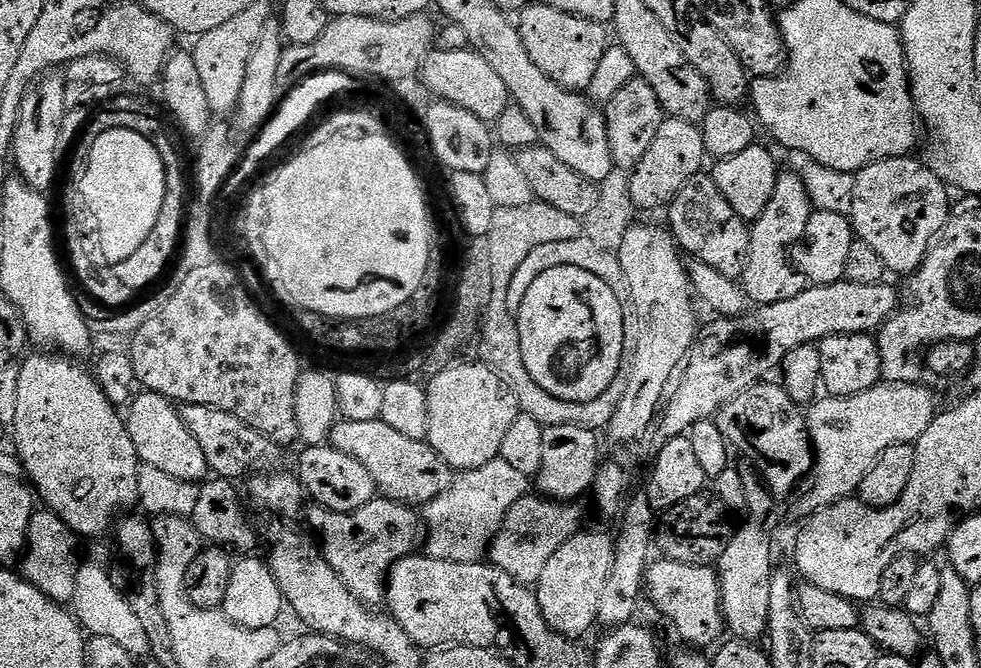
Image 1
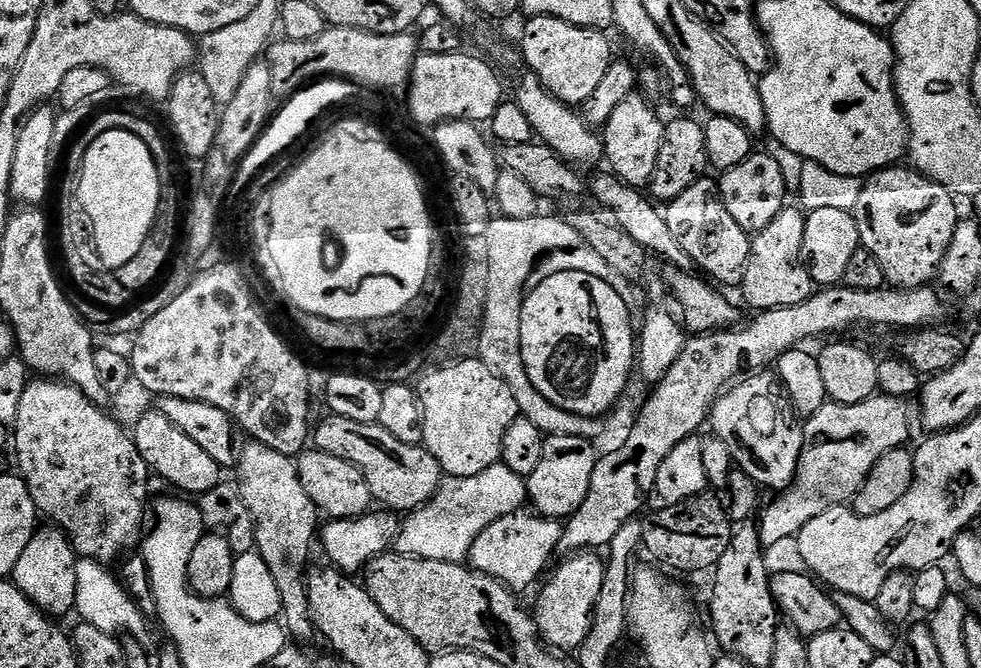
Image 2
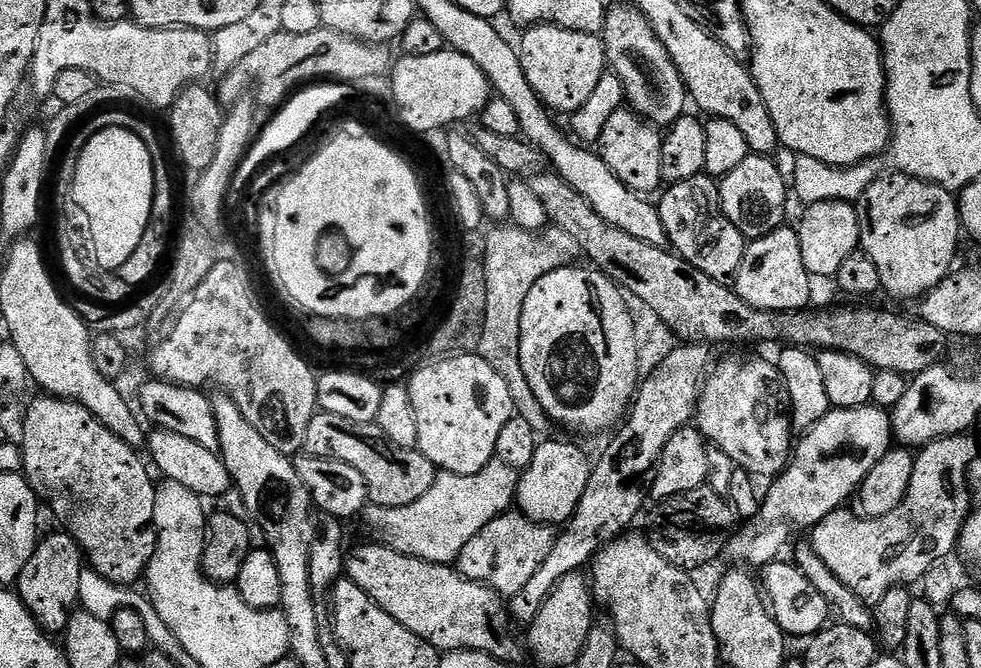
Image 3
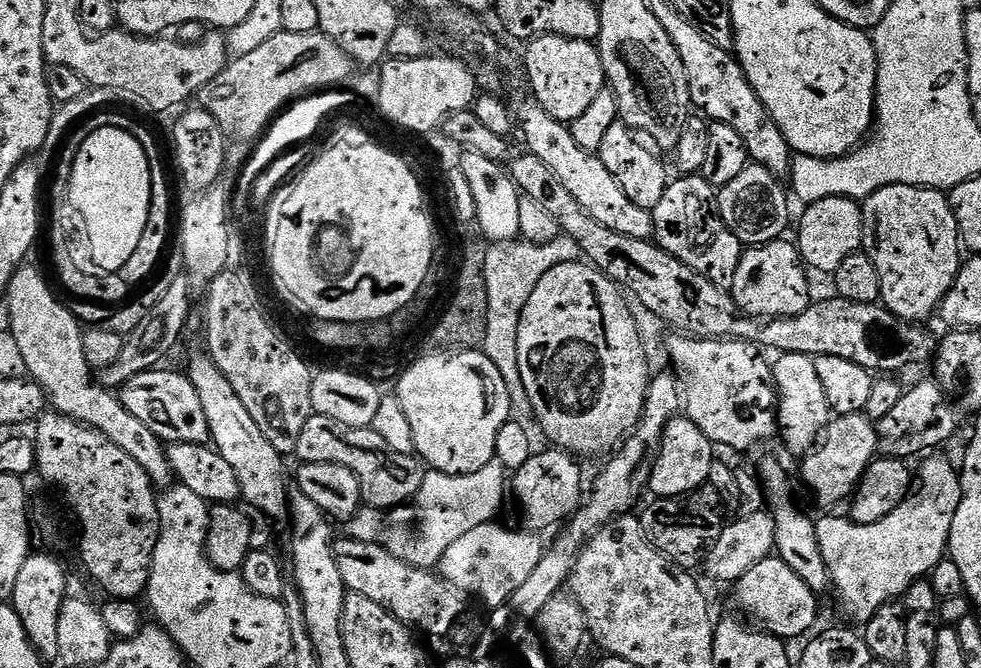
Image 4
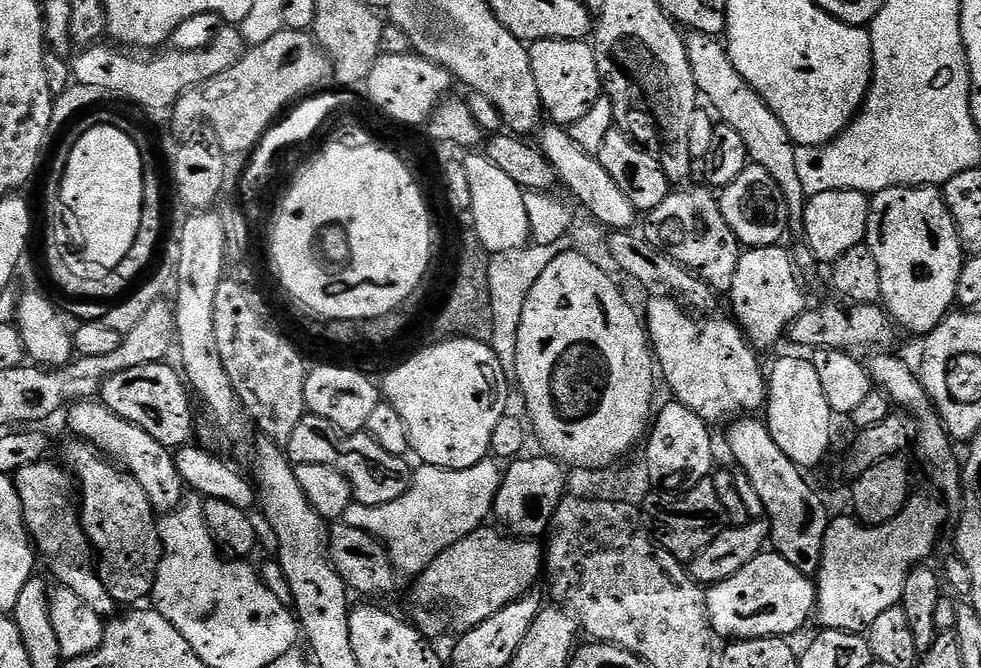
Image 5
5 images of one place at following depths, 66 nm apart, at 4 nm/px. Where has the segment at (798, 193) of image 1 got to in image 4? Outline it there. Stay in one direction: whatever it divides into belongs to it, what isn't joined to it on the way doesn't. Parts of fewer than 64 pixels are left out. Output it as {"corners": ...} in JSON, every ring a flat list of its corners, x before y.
{"corners":[[788,238,745,247,740,253,738,274,730,293,746,315,773,318,801,314,814,300,808,285,809,273,800,259,800,249]]}

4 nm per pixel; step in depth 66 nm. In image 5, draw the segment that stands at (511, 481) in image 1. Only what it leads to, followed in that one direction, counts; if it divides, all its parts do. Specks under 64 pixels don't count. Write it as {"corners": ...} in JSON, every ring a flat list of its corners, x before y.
{"corners":[[492,458,478,462,478,466,470,466,470,470,461,472,438,466,420,466,413,471,412,485,408,487,406,494,402,494,402,498,394,498,394,502,386,502,382,506,366,506,354,502,346,510,343,523,354,526,380,541,388,551,393,569,397,573,417,576,424,572,427,564,434,562,434,558,438,558,438,554,442,554,442,550,454,546,454,542,477,531,483,525,480,523,492,516,492,507,500,489,501,479,501,465]]}

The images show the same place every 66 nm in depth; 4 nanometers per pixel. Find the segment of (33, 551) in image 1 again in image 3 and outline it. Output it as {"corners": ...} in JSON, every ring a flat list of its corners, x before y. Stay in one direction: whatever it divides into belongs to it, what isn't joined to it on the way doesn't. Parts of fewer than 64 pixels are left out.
{"corners":[[57,530,37,543,30,562,16,579,14,591,20,601,30,610,38,626,46,634,62,634,70,622,74,609,79,605,79,576,82,571,82,553,73,536]]}

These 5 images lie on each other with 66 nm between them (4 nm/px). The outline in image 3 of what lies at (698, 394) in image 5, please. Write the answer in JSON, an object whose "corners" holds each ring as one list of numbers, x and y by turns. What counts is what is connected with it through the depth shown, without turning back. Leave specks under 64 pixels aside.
{"corners":[[724,360,715,365,709,371,708,378,704,382,704,388,700,391,700,400,696,403,696,414,694,417,695,427,700,429,700,433,704,435,705,440,713,448,721,448,726,450,726,454,730,454,730,458,735,462,737,468,744,468,754,478,760,476,768,476,767,478,775,478,780,475,788,466,789,459,794,451,794,429,790,419,790,408,786,403,786,389,782,383,779,367,775,363,772,364,768,360]]}

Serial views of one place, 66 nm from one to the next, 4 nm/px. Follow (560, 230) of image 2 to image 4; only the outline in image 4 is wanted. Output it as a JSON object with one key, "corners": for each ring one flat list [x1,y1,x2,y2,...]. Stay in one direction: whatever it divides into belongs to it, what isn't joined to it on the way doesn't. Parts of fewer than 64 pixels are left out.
{"corners":[[563,234,546,244,530,243,520,238,495,241,489,245,486,254,488,317,482,350,486,358,498,366,498,374,502,374,502,382,506,382,506,390,510,394,510,419,526,430,534,456,546,451,549,438,534,414,534,406,530,406,530,394,526,394,526,386,522,382,522,370,518,366,518,322,522,322,522,310,526,310,526,302,530,302,530,294,534,294,538,282,542,282,554,266,580,260,581,256,577,240]]}

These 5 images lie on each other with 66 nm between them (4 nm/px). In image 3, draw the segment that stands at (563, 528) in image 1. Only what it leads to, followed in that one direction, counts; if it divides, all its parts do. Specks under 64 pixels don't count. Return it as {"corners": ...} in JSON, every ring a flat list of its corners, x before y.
{"corners":[[519,510,503,512,490,526,482,526,466,546,455,562,455,567,468,580,485,584,496,593,510,598,526,586,526,582,546,562,550,555,550,546,556,541,557,533,549,525,536,524]]}

